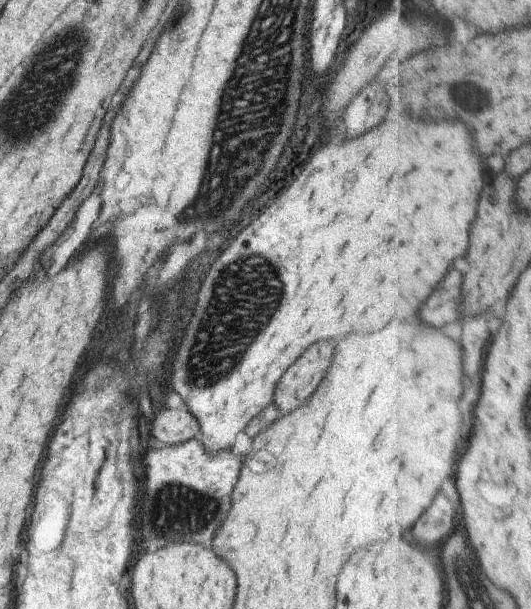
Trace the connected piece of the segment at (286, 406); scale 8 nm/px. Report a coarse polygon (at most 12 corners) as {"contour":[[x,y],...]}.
{"contour":[[311,345],[277,383],[275,405],[297,409],[319,385],[333,345]]}

